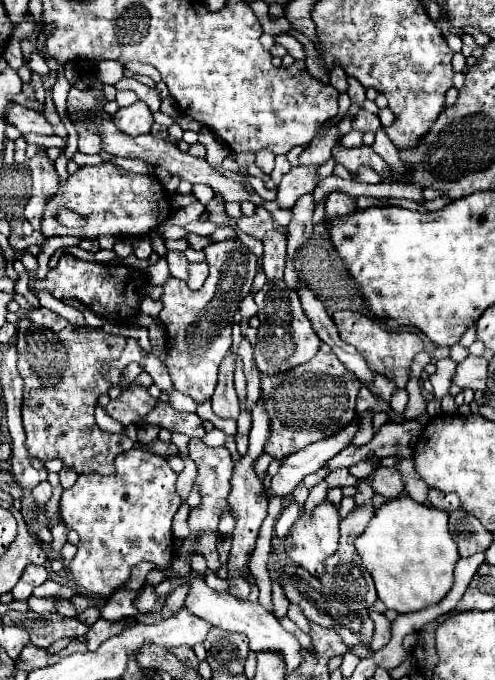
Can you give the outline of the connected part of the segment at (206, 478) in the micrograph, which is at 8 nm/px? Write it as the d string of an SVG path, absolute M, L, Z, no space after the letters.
M191 439L189 441L189 455L195 461L199 473L197 473L197 485L201 487L201 505L189 513L189 531L193 537L197 537L203 531L215 531L219 523L219 513L223 509L229 509L227 505L227 495L229 495L229 479L233 471L233 461L231 455L225 447L207 447L201 439Z

